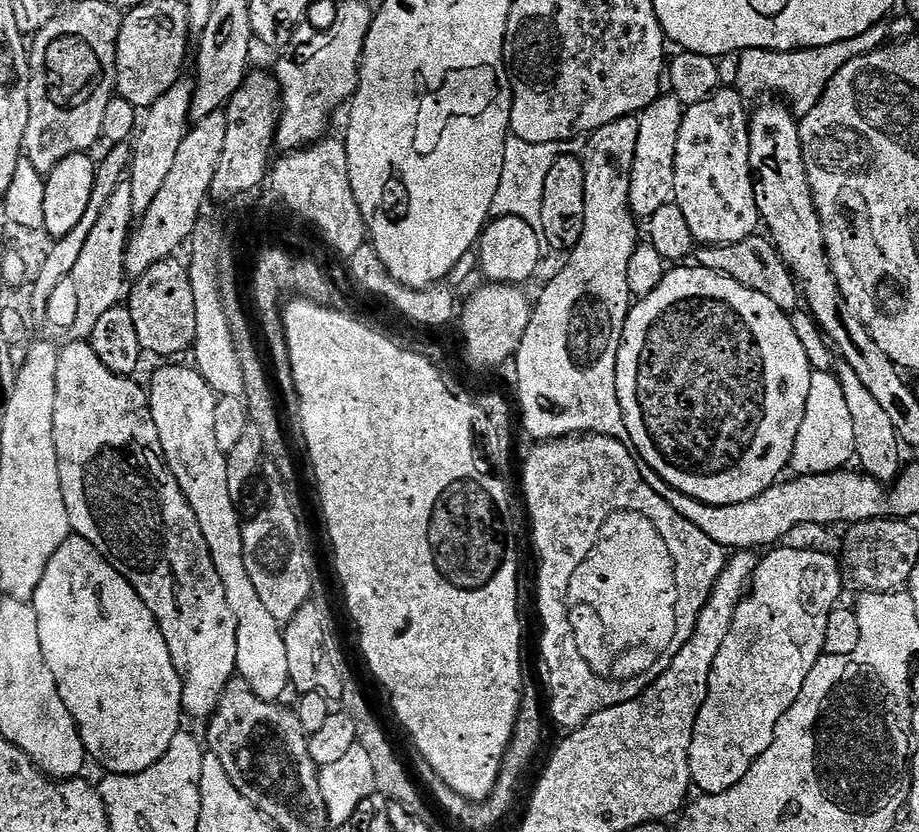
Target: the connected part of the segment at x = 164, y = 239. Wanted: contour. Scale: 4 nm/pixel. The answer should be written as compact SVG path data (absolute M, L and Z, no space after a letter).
M221 110L195 121L189 127L186 138L182 138L182 146L178 146L174 166L170 169L162 190L158 190L154 202L150 202L150 208L144 216L139 217L134 231L128 237L128 249L124 255L125 277L135 278L146 274L154 262L175 257L176 251L191 241L192 231L202 220L200 211L204 208L204 199L209 199L212 190L218 158L222 158L227 125L227 111Z

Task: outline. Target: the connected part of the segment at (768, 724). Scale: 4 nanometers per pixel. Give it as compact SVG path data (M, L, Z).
M773 547L759 557L750 587L730 622L730 632L722 638L718 658L714 658L706 702L702 702L702 710L698 710L698 718L694 722L690 774L693 785L709 796L738 786L738 782L746 778L752 763L767 750L770 742L774 742L774 730L782 714L794 706L802 694L802 686L806 686L806 678L810 678L810 670L814 670L820 657L825 655L828 619L841 603L840 587L844 580L840 577L842 564L837 557L836 561L830 553L815 552L812 548L784 547Z

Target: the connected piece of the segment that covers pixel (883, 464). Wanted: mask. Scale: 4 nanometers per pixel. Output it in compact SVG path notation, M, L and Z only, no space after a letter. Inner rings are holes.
M837 363L834 374L840 379L842 394L846 394L846 406L850 409L850 419L854 421L855 459L860 460L859 467L874 479L891 485L902 471L902 463L900 464L902 441L898 430L894 430L894 425L890 422L890 417L886 415L886 410L882 410L879 402L870 395L870 390L862 386L858 374L854 374L854 370L848 364Z

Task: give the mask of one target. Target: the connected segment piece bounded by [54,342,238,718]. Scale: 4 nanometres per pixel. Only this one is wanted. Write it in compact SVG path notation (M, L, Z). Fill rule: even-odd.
M76 342L80 344L63 345L60 348L60 357L58 358L58 374L56 375L56 389L54 390L54 446L58 454L58 474L60 475L60 485L62 486L62 498L66 502L66 510L70 518L70 526L75 535L86 538L86 542L90 542L105 558L110 562L110 566L114 566L114 570L118 570L118 574L122 574L130 582L130 586L134 586L134 590L138 590L138 598L142 598L142 602L146 602L146 606L150 610L150 614L154 614L154 618L158 622L158 626L162 630L162 638L166 638L166 646L170 646L170 658L174 662L174 670L178 670L178 678L182 682L182 702L184 703L184 712L192 716L211 717L216 711L218 702L222 698L222 694L226 686L237 675L236 663L238 662L238 622L234 618L234 610L230 610L230 602L226 602L226 586L222 586L222 578L218 578L218 570L214 570L214 558L210 558L210 550L206 546L206 538L202 538L202 526L198 526L198 518L194 518L194 510L190 510L190 502L186 502L186 494L182 494L182 486L178 486L178 478L174 478L174 474L170 470L170 466L164 457L162 450L162 442L158 438L158 426L152 417L152 411L148 405L148 393L143 387L140 388L135 384L135 379L119 376L110 371L106 366L102 366L102 358L98 358L98 354L94 354L91 343Z

